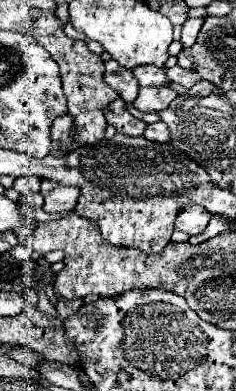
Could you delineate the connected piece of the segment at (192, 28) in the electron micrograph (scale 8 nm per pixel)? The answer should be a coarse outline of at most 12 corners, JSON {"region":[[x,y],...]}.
{"region":[[187,18],[181,32],[183,48],[195,44],[203,18]]}

